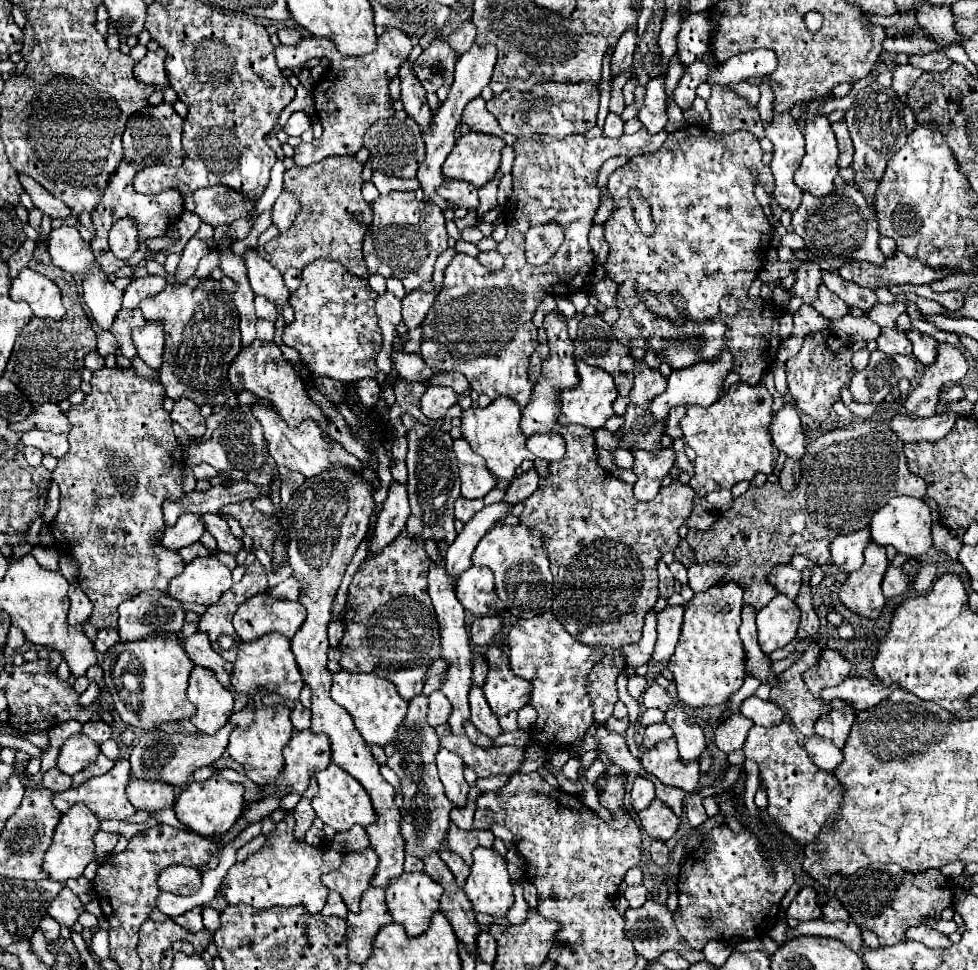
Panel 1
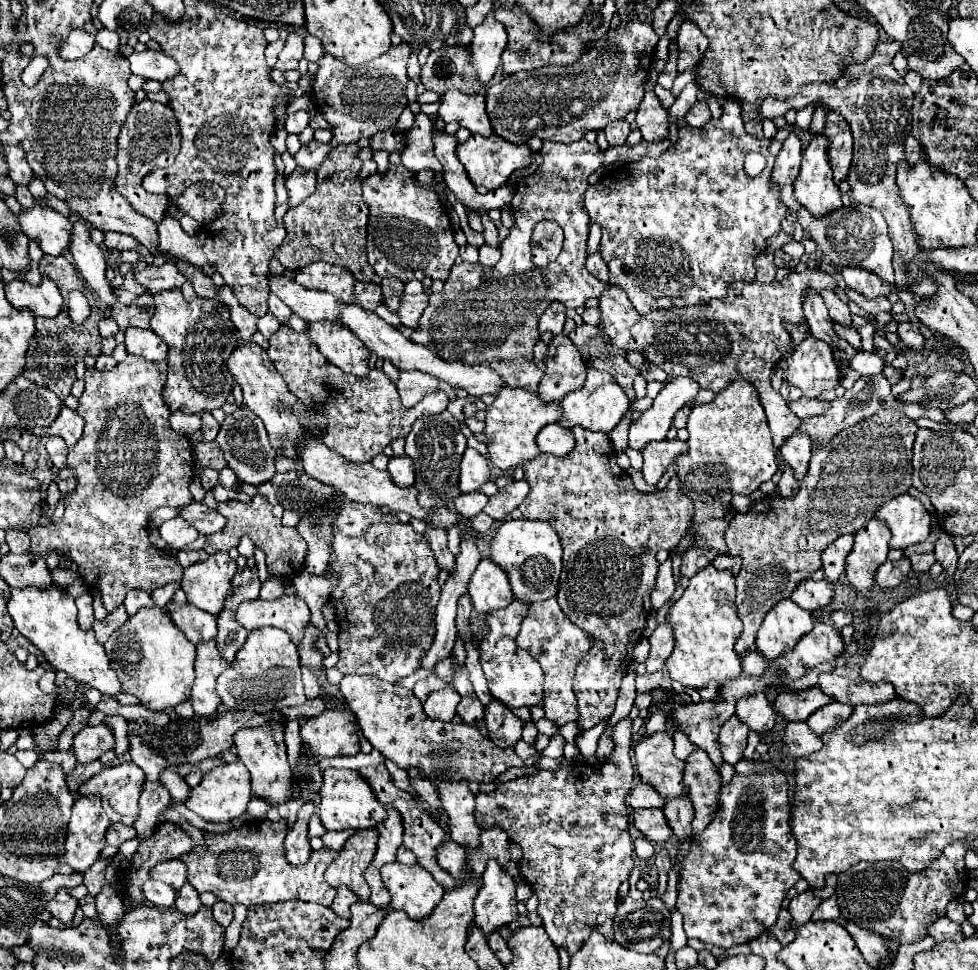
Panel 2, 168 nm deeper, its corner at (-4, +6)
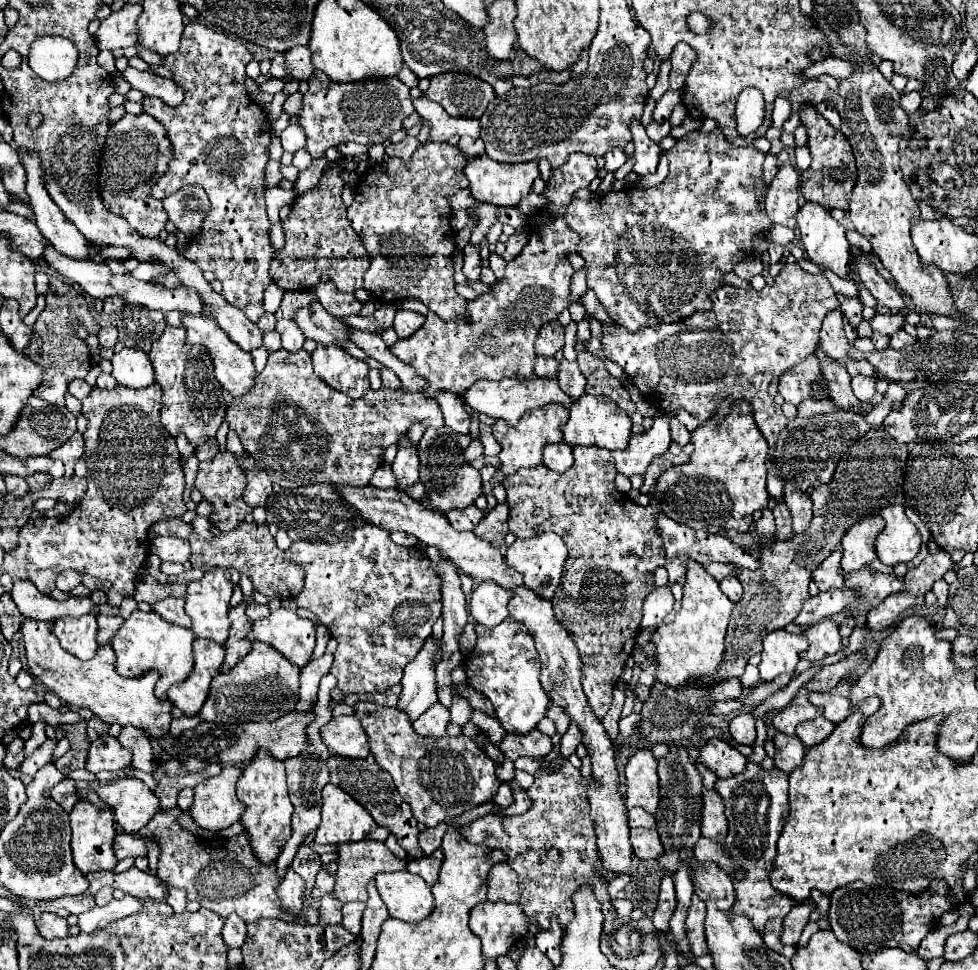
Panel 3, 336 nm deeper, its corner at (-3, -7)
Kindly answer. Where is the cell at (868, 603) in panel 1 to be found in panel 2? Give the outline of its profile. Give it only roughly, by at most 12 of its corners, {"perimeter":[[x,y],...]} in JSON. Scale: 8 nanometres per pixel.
{"perimeter":[[874,518],[856,532],[848,582],[866,596],[888,558],[890,530]]}

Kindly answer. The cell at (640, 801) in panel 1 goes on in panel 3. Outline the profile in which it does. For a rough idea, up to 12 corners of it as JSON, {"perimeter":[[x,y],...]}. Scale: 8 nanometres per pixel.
{"perimeter":[[641,807],[629,811],[629,827],[655,829],[655,817]]}

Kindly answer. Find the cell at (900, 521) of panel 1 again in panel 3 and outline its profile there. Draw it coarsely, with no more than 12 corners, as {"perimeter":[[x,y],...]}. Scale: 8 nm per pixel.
{"perimeter":[[903,505],[879,511],[885,529],[875,539],[883,565],[909,563],[921,547]]}

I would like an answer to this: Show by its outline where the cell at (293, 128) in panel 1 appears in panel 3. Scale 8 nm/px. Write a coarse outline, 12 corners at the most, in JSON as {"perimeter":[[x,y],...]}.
{"perimeter":[[289,125],[279,135],[283,149],[295,153],[305,147],[305,133]]}

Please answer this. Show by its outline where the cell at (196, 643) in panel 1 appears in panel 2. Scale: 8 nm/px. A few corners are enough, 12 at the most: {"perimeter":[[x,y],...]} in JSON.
{"perimeter":[[168,604],[172,622],[194,644],[216,636],[216,618]]}

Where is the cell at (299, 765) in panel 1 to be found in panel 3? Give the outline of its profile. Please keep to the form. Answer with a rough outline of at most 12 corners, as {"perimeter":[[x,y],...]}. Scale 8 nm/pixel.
{"perimeter":[[355,715],[333,717],[321,737],[331,753],[369,755],[367,733]]}

